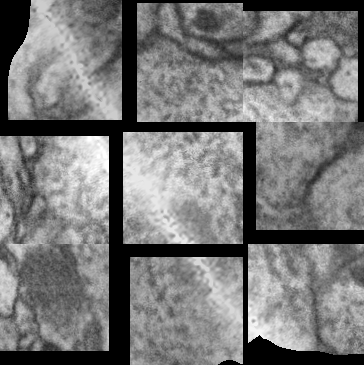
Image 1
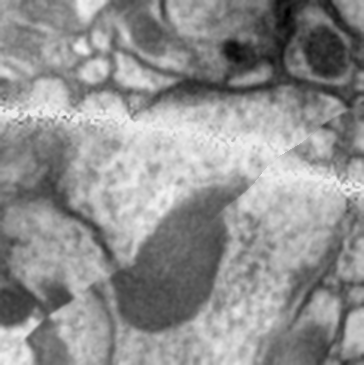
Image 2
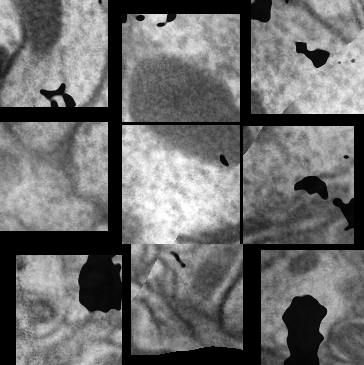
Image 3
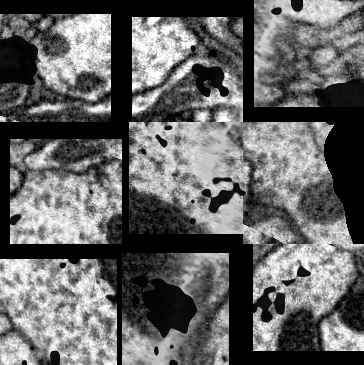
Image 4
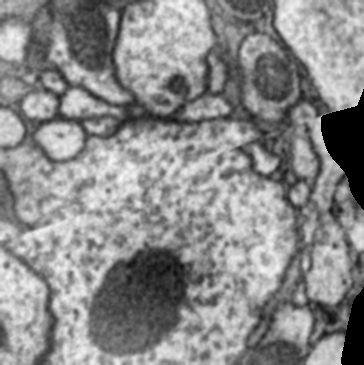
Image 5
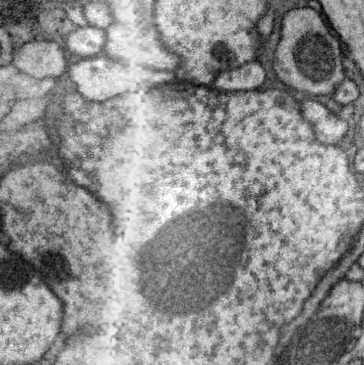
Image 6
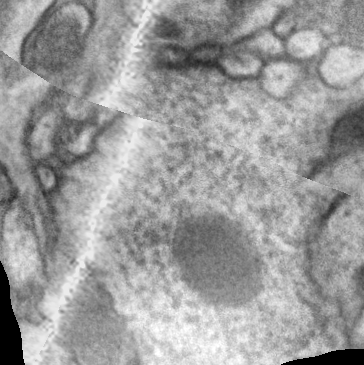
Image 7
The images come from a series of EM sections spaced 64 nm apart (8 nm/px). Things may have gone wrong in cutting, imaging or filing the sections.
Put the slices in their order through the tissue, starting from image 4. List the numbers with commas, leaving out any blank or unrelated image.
4, 3, 2, 6, 5, 7, 1

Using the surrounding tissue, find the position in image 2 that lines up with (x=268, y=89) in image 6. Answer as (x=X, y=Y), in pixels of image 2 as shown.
(x=279, y=84)

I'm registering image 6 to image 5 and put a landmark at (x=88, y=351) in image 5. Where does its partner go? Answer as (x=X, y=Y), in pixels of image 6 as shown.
(x=139, y=307)

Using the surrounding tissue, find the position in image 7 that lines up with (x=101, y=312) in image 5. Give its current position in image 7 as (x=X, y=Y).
(x=255, y=265)

